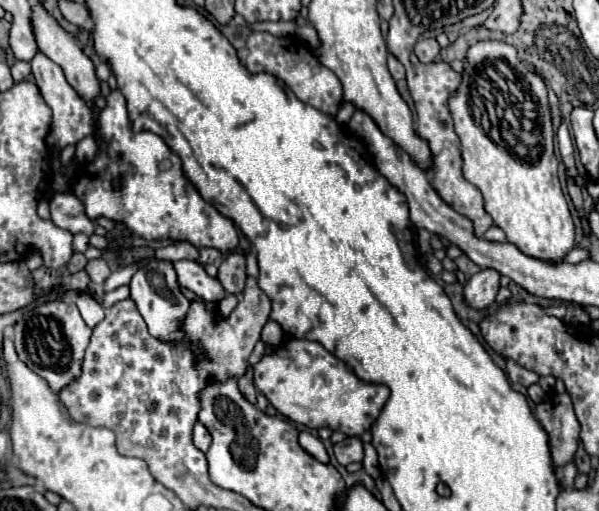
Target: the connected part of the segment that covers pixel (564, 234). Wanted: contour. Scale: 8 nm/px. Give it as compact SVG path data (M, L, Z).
M479 41L467 51L463 81L457 95L449 99L449 111L461 141L463 175L481 191L485 211L491 215L493 223L503 229L507 241L517 245L525 255L541 257L541 261L563 261L575 247L575 223L557 179L547 85L543 77L525 67L527 65L517 59L515 47L501 41Z

